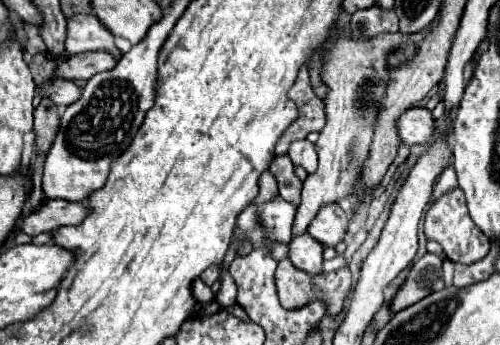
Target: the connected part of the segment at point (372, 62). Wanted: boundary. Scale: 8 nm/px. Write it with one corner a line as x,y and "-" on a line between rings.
435,20
429,28
415,32
415,34
383,34
371,40
353,40
335,34
333,46
325,52
325,66
323,66
323,82
329,86
329,94
325,98
325,114
327,124
321,130
321,138
317,140
317,154
319,154
319,168
315,174
309,174
303,182
301,204
297,208
291,236
305,234
311,220
323,208
323,204
335,204
343,196
351,196
355,192
355,184
359,182
361,168
367,160
367,152
371,146
371,136
375,128
375,116
379,116
381,98
387,90
389,80
389,64
387,58
397,46
413,44
419,46
423,36
435,28

